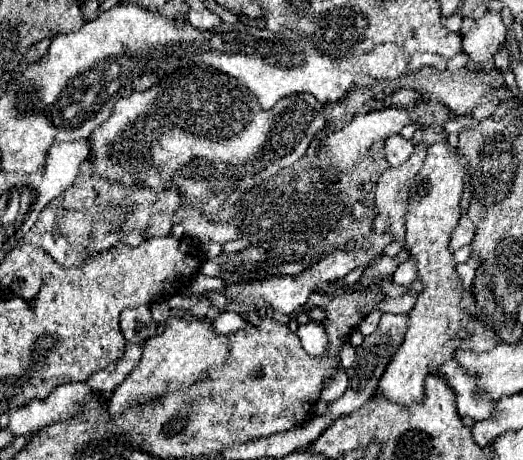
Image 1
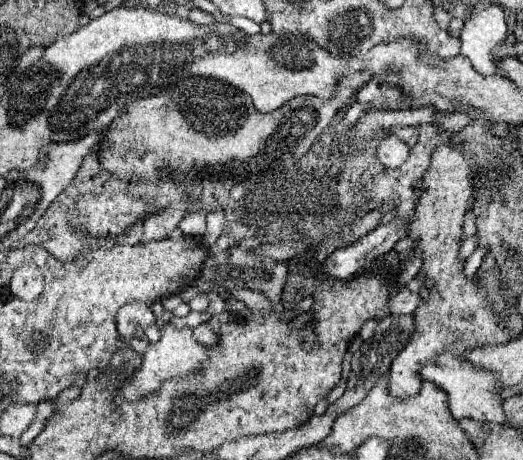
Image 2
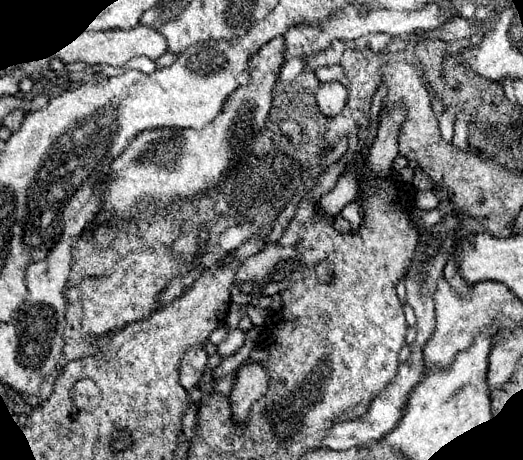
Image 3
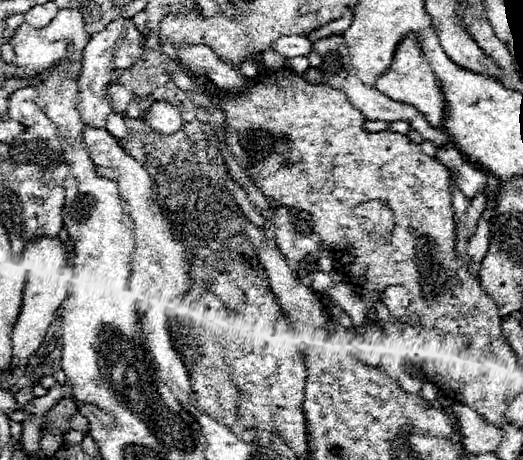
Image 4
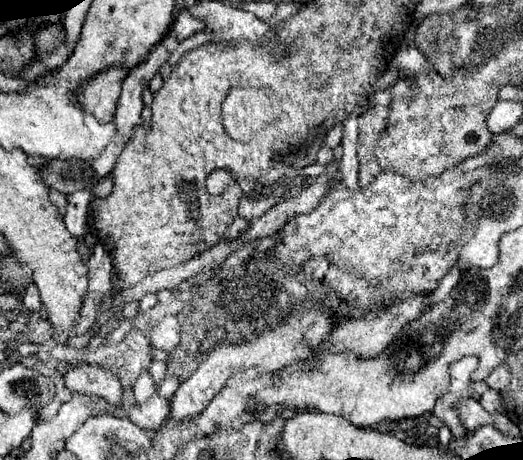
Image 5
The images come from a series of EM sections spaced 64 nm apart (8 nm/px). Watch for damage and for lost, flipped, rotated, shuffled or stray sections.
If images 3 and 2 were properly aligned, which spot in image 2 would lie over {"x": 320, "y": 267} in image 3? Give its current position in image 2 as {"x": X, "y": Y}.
{"x": 293, "y": 291}

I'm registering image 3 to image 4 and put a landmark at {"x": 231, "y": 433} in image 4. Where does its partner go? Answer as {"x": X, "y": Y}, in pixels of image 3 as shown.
{"x": 63, "y": 278}

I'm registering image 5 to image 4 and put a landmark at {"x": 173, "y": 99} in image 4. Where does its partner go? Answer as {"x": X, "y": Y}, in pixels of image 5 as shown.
{"x": 141, "y": 327}

